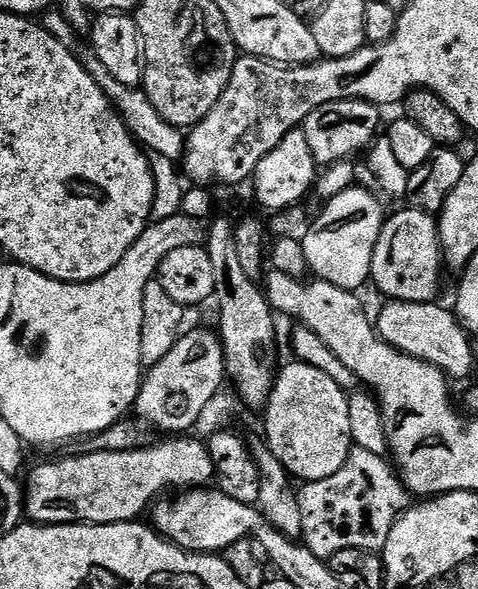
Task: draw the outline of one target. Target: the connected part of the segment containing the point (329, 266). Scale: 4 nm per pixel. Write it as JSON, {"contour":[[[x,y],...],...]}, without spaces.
{"contour":[[[351,187],[326,201],[320,218],[315,219],[304,237],[304,258],[309,270],[319,280],[339,283],[344,289],[360,291],[372,275],[374,247],[386,220],[381,198],[368,189]]]}

